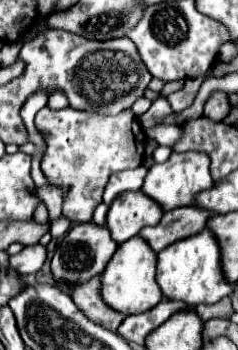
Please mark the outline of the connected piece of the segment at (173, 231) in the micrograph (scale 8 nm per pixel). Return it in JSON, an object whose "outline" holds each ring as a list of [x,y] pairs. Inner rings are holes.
{"outline":[[[195,205],[179,207],[173,211],[167,211],[157,225],[145,227],[139,233],[139,237],[145,239],[155,253],[159,253],[167,245],[187,239],[189,235],[197,235],[197,231],[203,231],[209,215],[211,211],[201,211],[201,207],[195,207]]]}

